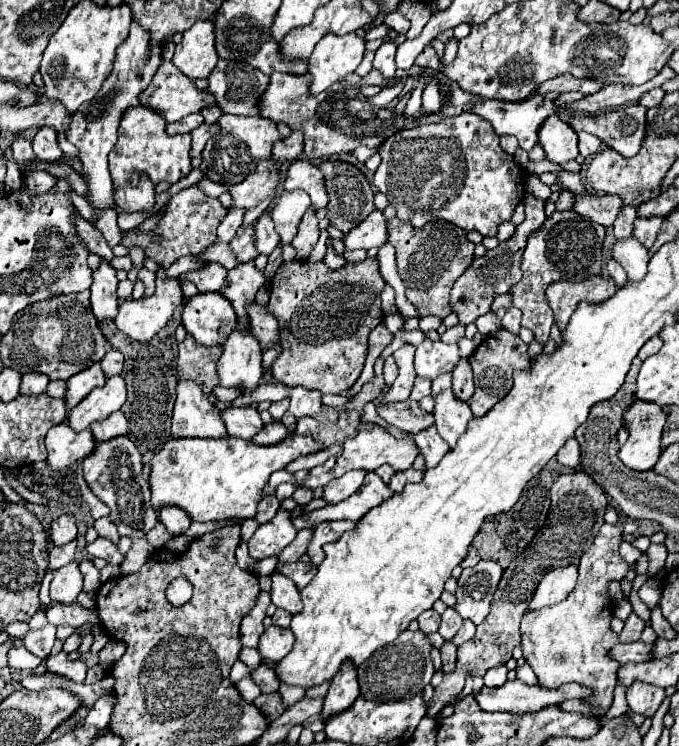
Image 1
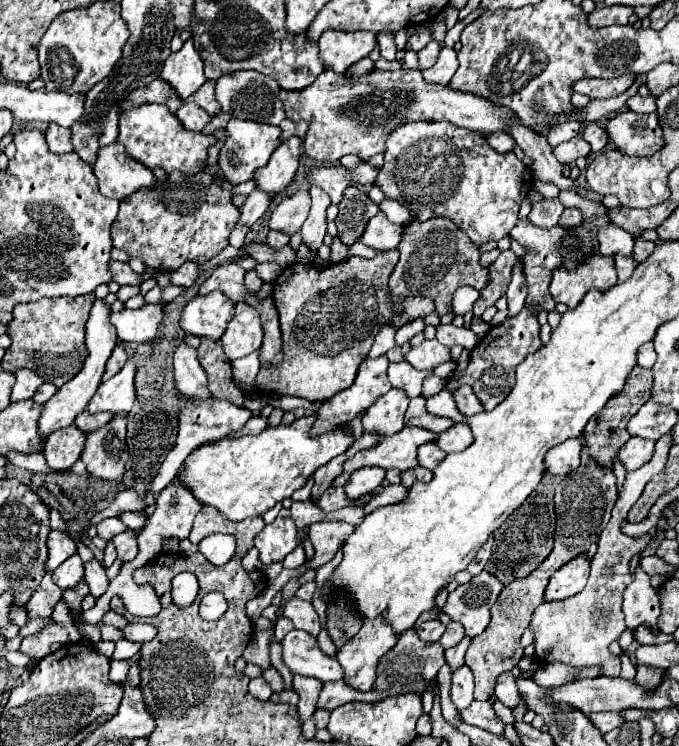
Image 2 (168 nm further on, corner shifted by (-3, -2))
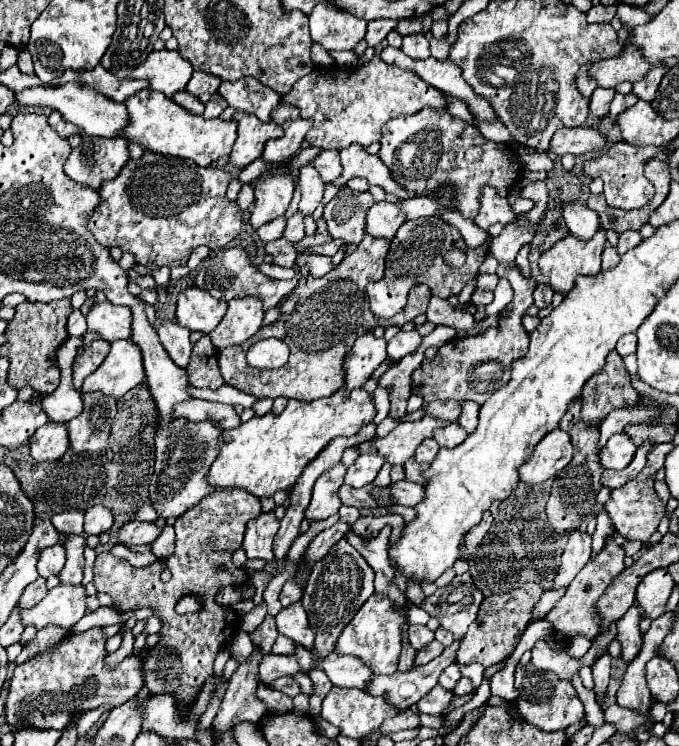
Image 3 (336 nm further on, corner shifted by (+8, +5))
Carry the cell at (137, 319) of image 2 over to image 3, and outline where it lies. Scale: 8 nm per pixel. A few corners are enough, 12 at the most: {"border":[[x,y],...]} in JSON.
{"border":[[95,303],[87,327],[105,341],[131,337],[129,307]]}

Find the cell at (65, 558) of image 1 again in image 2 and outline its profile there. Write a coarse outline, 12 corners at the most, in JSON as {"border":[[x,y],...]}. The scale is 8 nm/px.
{"border":[[44,574],[28,600],[30,618],[52,614],[62,590]]}

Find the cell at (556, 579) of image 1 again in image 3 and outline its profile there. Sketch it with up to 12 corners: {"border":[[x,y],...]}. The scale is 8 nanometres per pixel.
{"border":[[575,529],[553,589],[567,587],[591,559],[591,535]]}

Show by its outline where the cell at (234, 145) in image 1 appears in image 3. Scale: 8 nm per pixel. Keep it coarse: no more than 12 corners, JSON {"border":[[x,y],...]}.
{"border":[[235,113],[239,137],[229,167],[243,169],[259,159],[265,141],[281,137],[277,123]]}

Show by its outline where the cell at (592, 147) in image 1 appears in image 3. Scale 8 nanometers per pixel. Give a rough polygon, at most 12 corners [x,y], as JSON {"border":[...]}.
{"border":[[595,89],[589,111],[605,117],[615,91]]}

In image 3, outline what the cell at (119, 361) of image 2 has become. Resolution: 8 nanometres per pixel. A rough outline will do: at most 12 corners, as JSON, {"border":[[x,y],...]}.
{"border":[[93,341],[73,363],[73,385],[79,391],[107,357],[109,343]]}

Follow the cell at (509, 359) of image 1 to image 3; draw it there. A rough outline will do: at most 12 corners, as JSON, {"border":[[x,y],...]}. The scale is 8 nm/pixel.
{"border":[[499,264],[513,301],[499,325],[455,337],[413,373],[425,401],[483,405],[529,347],[535,279]]}

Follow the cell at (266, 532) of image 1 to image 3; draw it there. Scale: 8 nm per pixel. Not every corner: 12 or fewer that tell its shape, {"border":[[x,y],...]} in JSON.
{"border":[[273,511],[247,523],[249,559],[273,559],[279,519]]}

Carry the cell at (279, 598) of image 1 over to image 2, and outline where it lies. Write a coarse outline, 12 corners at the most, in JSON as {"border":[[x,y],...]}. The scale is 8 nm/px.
{"border":[[292,598],[284,616],[314,638],[320,634],[318,614],[310,602]]}

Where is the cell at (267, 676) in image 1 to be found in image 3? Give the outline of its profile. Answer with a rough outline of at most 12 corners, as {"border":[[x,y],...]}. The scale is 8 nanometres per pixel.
{"border":[[265,655],[259,667],[261,681],[299,671],[291,655]]}

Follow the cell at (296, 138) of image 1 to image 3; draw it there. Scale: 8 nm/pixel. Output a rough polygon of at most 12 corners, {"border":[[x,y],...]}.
{"border":[[281,105],[271,113],[271,121],[283,125],[287,119],[297,119],[295,107]]}

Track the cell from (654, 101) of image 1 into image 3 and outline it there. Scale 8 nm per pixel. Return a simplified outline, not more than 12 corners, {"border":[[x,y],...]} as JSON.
{"border":[[615,93],[609,117],[629,109],[639,101],[635,93]]}

